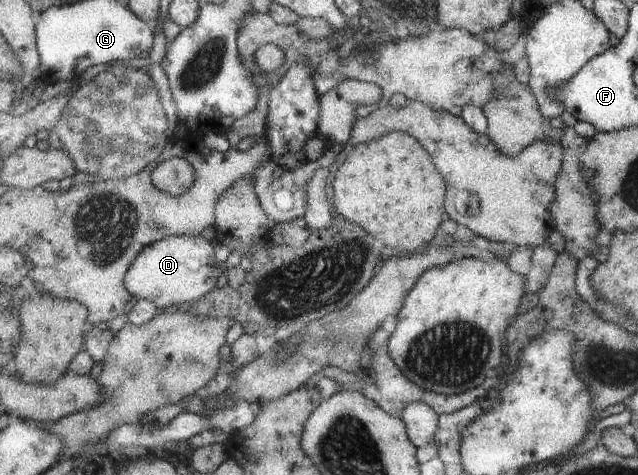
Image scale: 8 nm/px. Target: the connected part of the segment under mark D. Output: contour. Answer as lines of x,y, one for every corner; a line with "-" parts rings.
171,235
148,246
131,263
123,279
125,289
137,299
155,303
157,308
171,310
181,303
197,302
217,288
217,281
225,273
224,265
215,257
214,242
205,237

